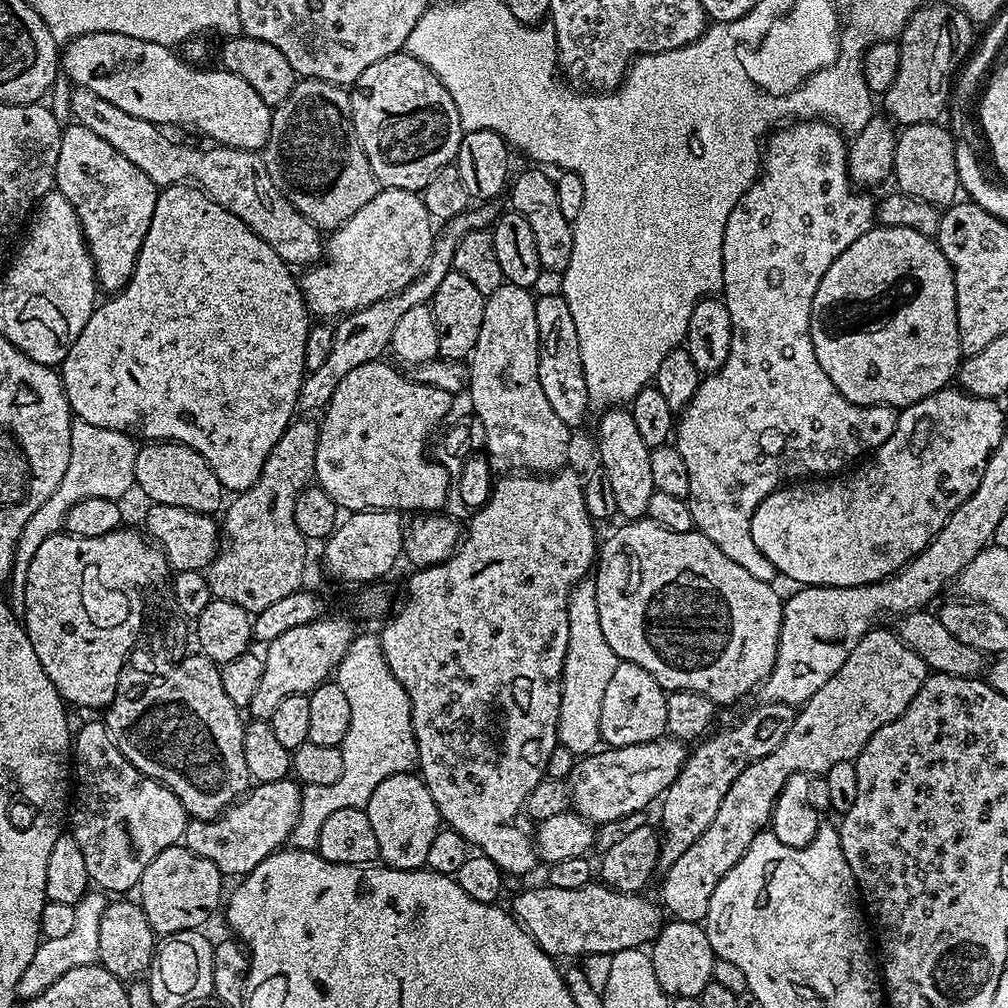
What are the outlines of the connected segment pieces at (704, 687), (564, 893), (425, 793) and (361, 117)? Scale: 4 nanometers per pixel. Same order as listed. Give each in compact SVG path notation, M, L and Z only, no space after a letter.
M641 518L629 520L621 523L621 528L609 538L601 543L598 548L598 559L594 565L594 583L598 594L598 619L602 622L602 635L606 637L606 642L610 642L610 650L614 650L617 661L625 660L634 662L646 670L660 683L668 692L681 692L690 690L698 694L706 694L718 706L732 704L735 700L740 700L743 696L755 693L774 670L774 662L778 654L778 642L780 641L780 628L784 625L782 614L784 613L784 600L782 596L772 589L773 585L762 578L754 578L738 562L726 558L710 538L706 538L702 533L695 530L686 534L674 534L674 530L666 530L666 526L658 526L658 522Z
M593 882L582 886L578 890L558 890L551 886L544 888L530 888L520 892L510 903L510 911L517 922L534 938L534 942L546 954L553 958L560 956L577 956L583 958L592 954L606 954L622 951L624 948L639 948L651 945L660 933L662 908L659 903L651 904L647 895L635 892L619 892L617 888L610 888L603 882Z
M415 771L394 774L386 782L378 782L366 811L378 842L379 859L387 867L411 872L425 867L426 854L430 854L430 845L440 833L442 821L434 798L430 798L430 790Z
M404 50L390 54L386 58L382 58L382 62L374 62L374 66L366 66L366 70L362 70L362 74L350 88L350 110L352 111L356 137L370 162L370 170L374 172L376 183L381 189L397 188L398 190L419 193L426 186L426 182L430 182L430 178L434 178L434 174L438 174L438 170L442 170L442 166L455 161L460 139L465 134L464 127L458 118L458 106L454 106L454 98L450 98L450 90L446 90L446 86L442 86L442 82L425 64L418 62L418 58L408 55L407 51Z

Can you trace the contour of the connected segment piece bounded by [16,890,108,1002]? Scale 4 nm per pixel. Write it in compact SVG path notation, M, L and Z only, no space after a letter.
M90 890L76 904L77 917L74 921L74 930L67 933L65 937L41 939L39 946L35 948L30 965L26 966L26 973L18 980L17 999L30 1001L44 993L47 987L52 986L67 971L98 962L99 923L107 903L108 898L103 891Z

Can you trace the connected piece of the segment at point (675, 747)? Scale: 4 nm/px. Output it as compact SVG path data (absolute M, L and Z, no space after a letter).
M661 738L621 748L608 746L577 759L570 777L571 807L596 826L624 820L650 807L652 803L653 807L674 782L674 778L678 778L689 753L681 741Z

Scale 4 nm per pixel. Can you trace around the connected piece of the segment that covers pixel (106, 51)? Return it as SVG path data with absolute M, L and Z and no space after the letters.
M96 32L93 36L79 36L68 41L62 48L62 72L69 76L77 88L85 88L98 98L134 114L134 118L146 118L146 122L167 126L177 124L180 128L189 128L192 132L201 132L209 136L211 143L225 148L241 148L255 152L263 149L268 141L272 125L273 109L258 98L258 93L238 74L217 70L202 72L192 70L185 59L179 60L173 49L166 44L146 42L142 38L130 38L117 32Z

